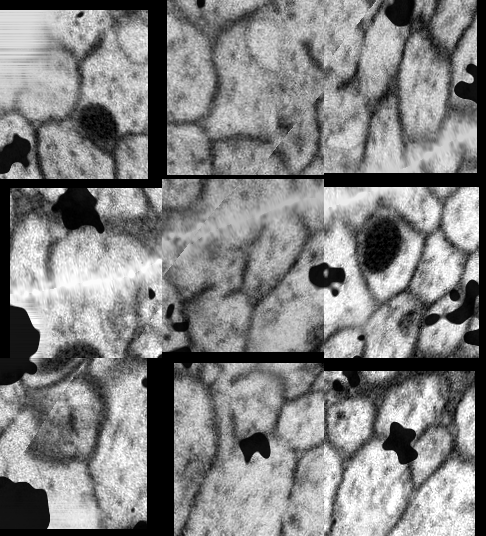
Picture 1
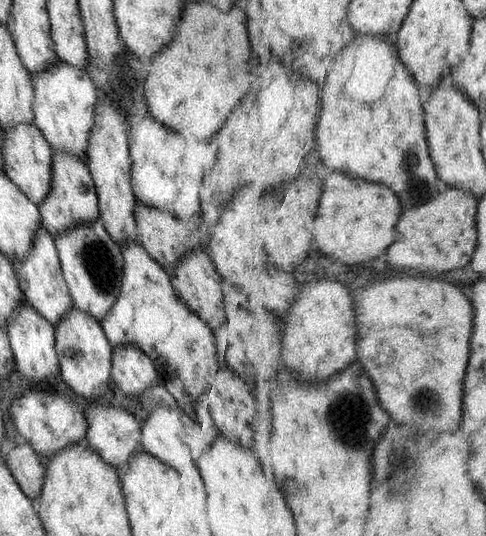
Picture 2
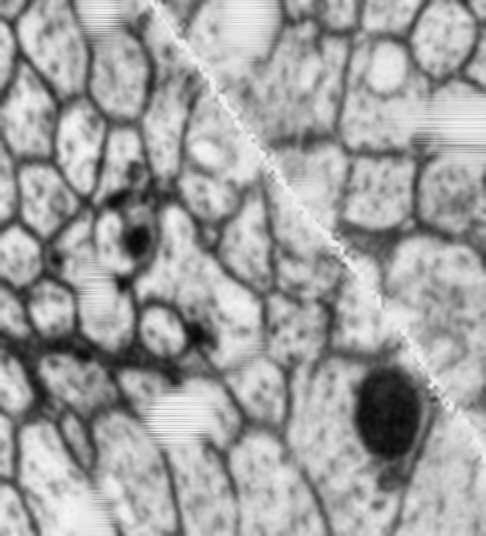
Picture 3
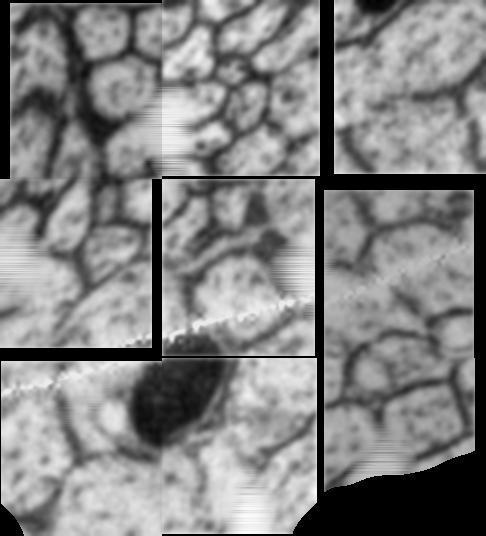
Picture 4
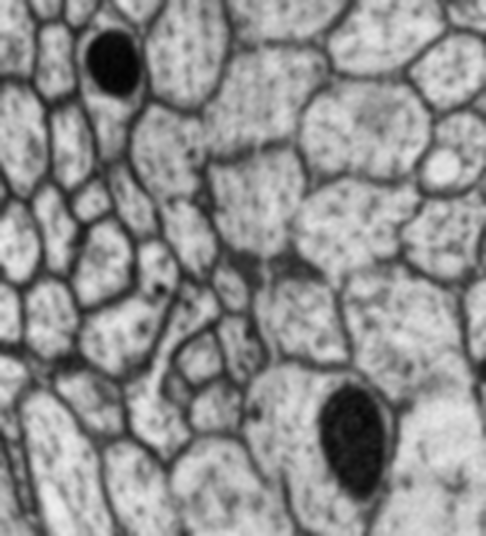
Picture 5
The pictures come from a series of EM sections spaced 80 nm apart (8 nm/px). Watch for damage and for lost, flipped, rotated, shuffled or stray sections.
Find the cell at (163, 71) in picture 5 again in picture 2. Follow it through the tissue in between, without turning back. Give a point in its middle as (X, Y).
(206, 70)

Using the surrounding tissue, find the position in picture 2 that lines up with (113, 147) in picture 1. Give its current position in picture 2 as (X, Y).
(398, 212)

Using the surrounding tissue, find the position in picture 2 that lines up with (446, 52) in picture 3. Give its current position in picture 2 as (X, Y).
(437, 39)

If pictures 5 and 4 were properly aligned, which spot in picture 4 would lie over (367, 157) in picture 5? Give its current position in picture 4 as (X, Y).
(430, 274)

